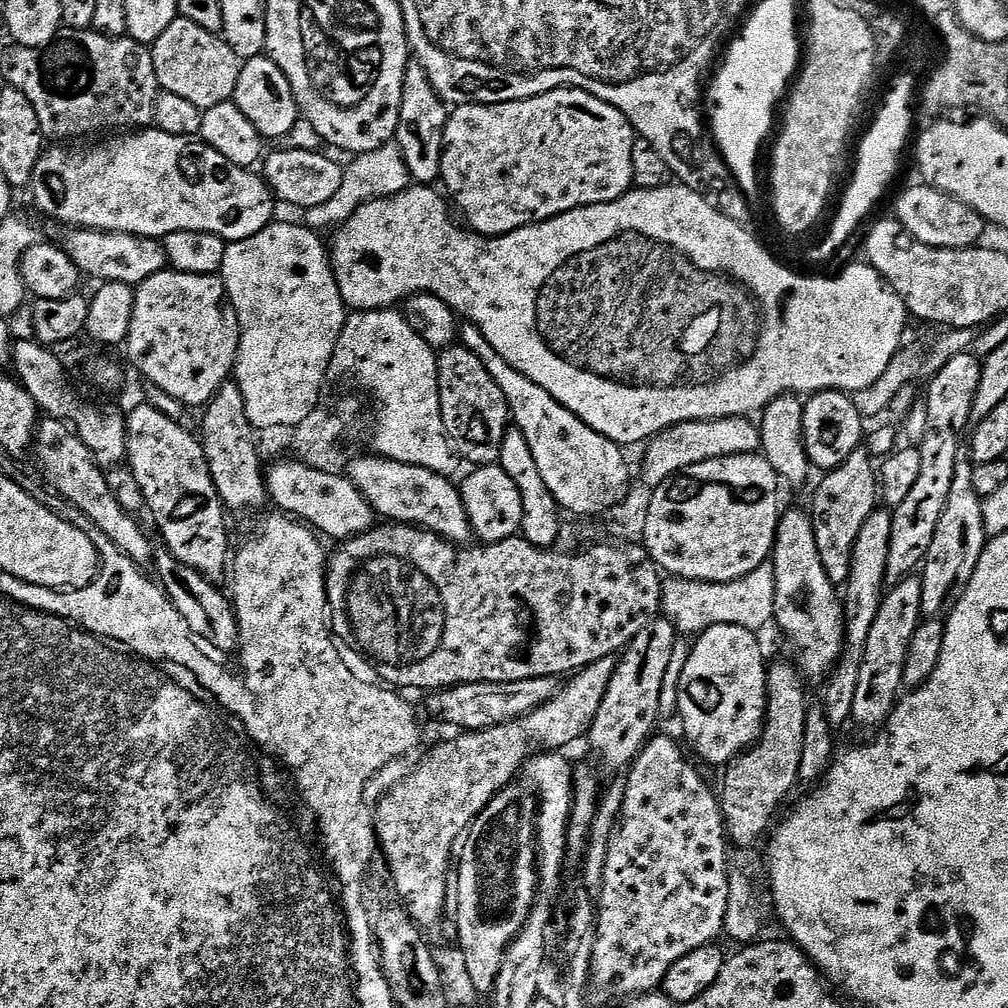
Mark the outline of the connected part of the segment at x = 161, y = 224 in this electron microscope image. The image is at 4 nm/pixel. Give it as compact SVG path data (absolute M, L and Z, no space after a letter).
M136 130L125 136L128 136L125 140L112 140L109 144L96 144L93 148L82 149L81 152L67 152L64 149L67 147L64 146L49 147L37 163L30 185L30 193L32 192L33 198L36 199L37 210L42 215L56 220L52 222L60 226L93 228L99 232L125 232L126 234L159 240L174 234L178 230L209 232L215 236L221 236L225 242L245 240L254 234L258 234L268 224L273 223L272 204L274 205L274 197L272 189L268 187L268 181L264 179L263 175L257 174L253 169L234 166L234 162L230 162L230 158L222 158L222 154L218 154L218 150L214 150L209 144L196 138L176 137L174 134L168 134L161 130Z

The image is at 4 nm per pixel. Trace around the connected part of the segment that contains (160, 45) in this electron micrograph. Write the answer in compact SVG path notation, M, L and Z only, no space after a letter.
M178 18L162 30L162 38L151 45L151 50L154 74L158 74L158 82L165 93L186 98L201 110L229 103L235 97L242 62L234 50L230 50L223 35Z

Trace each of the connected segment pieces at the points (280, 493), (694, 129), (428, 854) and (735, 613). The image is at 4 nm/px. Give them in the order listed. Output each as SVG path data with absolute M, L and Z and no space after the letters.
M281 458L267 469L266 483L269 501L276 503L281 513L303 522L321 537L343 542L371 532L374 527L372 507L347 475L322 473L297 458Z
M710 38L688 62L684 62L680 68L676 68L674 72L664 74L664 76L646 78L646 80L634 82L624 88L606 88L606 86L590 84L588 80L584 80L580 76L580 89L617 108L632 123L637 137L650 142L650 145L654 146L654 150L658 151L660 144L688 144L706 132L699 112L701 111L700 105L695 102L695 98L702 94L700 74L711 62L712 55L718 51L721 44L721 40Z
M607 656L580 669L554 699L528 716L485 732L464 732L457 735L460 736L457 740L438 745L401 784L394 785L392 792L381 798L380 805L375 805L376 839L382 860L384 856L397 894L405 900L408 915L421 929L434 927L444 916L444 903L447 900L449 903L448 867L454 864L452 847L461 843L482 809L509 787L519 772L521 775L533 754L541 750L568 750L564 748L570 747L579 736L587 737L616 663L613 657Z
M771 562L758 566L734 582L711 584L701 580L668 578L663 581L663 586L660 599L663 615L676 625L677 633L684 635L685 632L690 638L719 624L746 627L759 633L760 628L773 623L776 614L776 583Z

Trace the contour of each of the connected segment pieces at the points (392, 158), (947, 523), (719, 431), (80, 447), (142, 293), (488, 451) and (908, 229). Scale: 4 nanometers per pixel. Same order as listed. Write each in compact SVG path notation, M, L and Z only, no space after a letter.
M394 142L383 144L378 150L361 152L355 155L349 165L344 168L342 185L338 188L330 202L309 208L305 211L305 225L313 231L325 231L324 228L333 229L348 221L354 213L369 204L370 201L394 197L411 187L412 179L398 145Z
M966 450L957 455L957 466L950 487L950 496L938 521L934 540L922 563L921 617L938 620L954 610L958 598L968 595L970 578L974 578L974 566L982 558L982 550L990 537L984 528L984 505L981 493L976 493L976 472L972 456Z
M732 417L731 420L691 420L685 424L675 424L652 437L643 449L644 480L649 484L649 489L655 490L676 473L685 472L690 466L698 466L698 462L710 462L714 458L751 452L759 453L760 430L752 422L751 419L741 417Z
M45 419L39 425L34 441L34 453L40 459L44 476L73 504L81 508L83 515L96 524L99 531L108 536L110 542L118 547L139 566L151 565L154 560L152 540L144 533L137 517L128 513L115 501L114 494L107 485L105 469L101 467L92 451L82 442L82 438L63 420Z
M165 270L146 278L135 289L136 301L130 322L126 349L132 364L152 384L157 384L166 395L180 404L203 409L233 375L240 350L240 323L236 311L228 303L228 293L219 275L203 276Z
M463 346L443 349L436 365L442 422L455 455L461 461L469 460L472 466L495 465L500 459L504 436L510 429L508 403L502 390L498 390L498 382L490 378L478 357Z
M923 182L917 188L908 188L896 200L895 219L900 221L901 229L911 236L917 244L935 248L974 248L981 243L986 229L986 221L965 202L948 196Z

